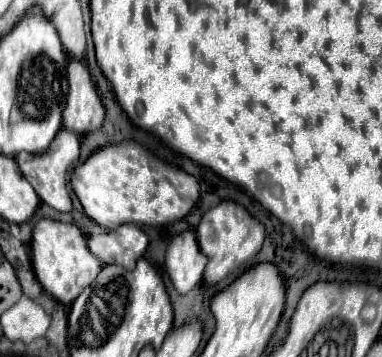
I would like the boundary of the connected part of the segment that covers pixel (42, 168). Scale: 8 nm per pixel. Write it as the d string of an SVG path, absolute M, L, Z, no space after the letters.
M64 129L58 131L58 135L54 137L48 151L40 153L40 155L32 155L30 159L24 159L24 151L22 151L16 157L16 161L20 165L20 171L24 173L28 183L36 189L40 201L54 207L56 211L64 211L64 213L72 211L72 199L70 199L68 189L66 189L66 175L78 163L78 159L80 159L80 137L76 133L64 131Z

